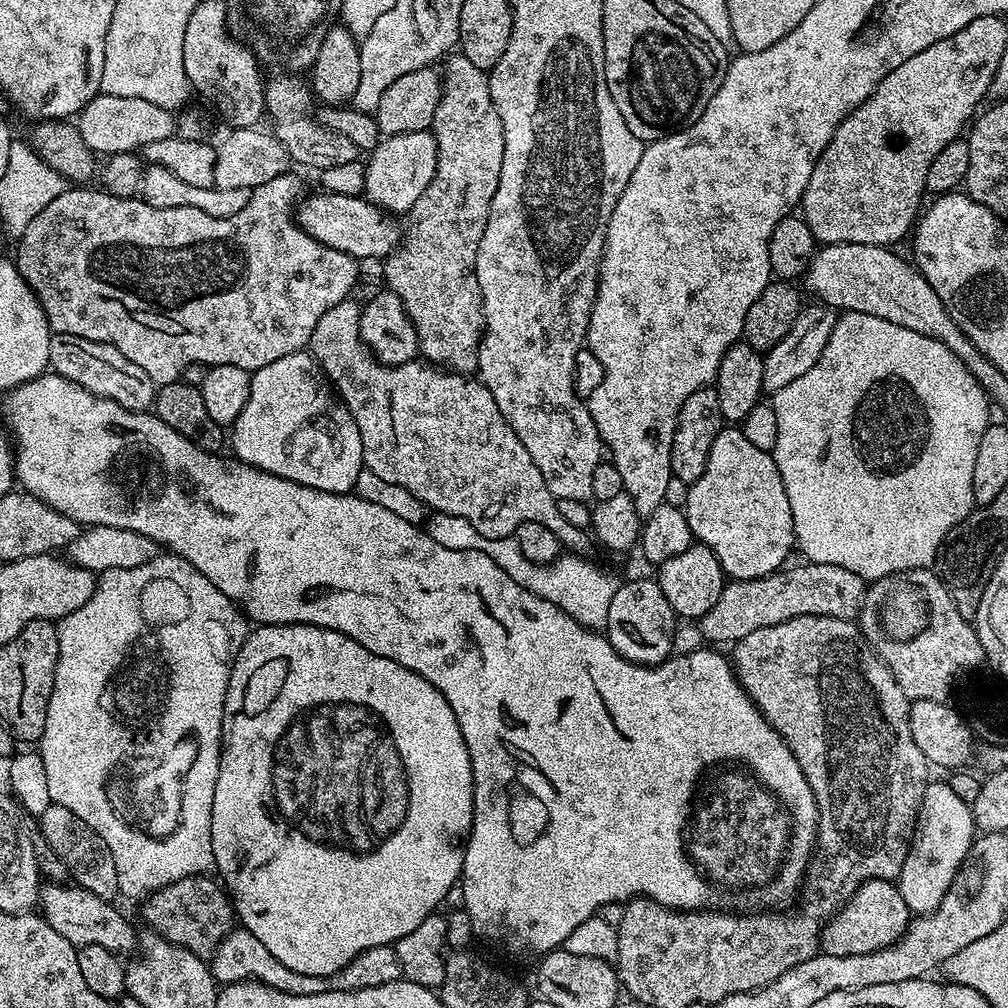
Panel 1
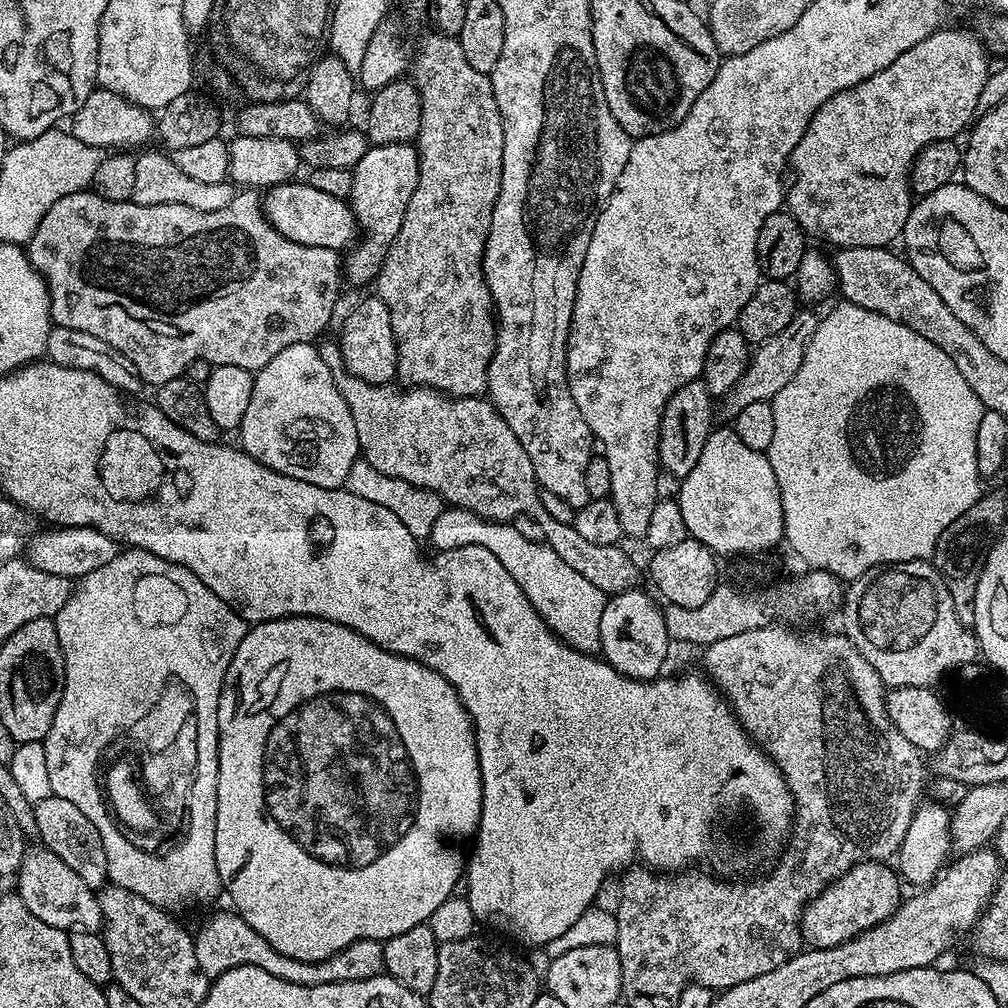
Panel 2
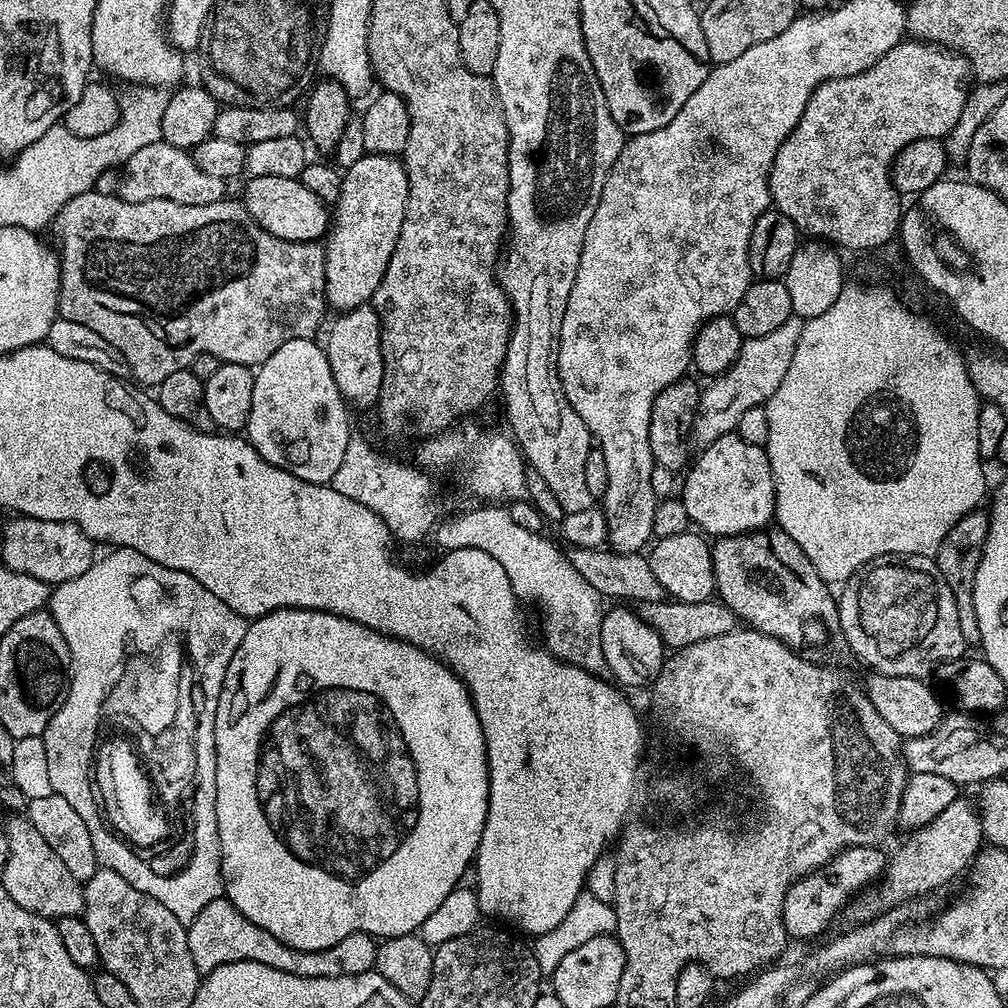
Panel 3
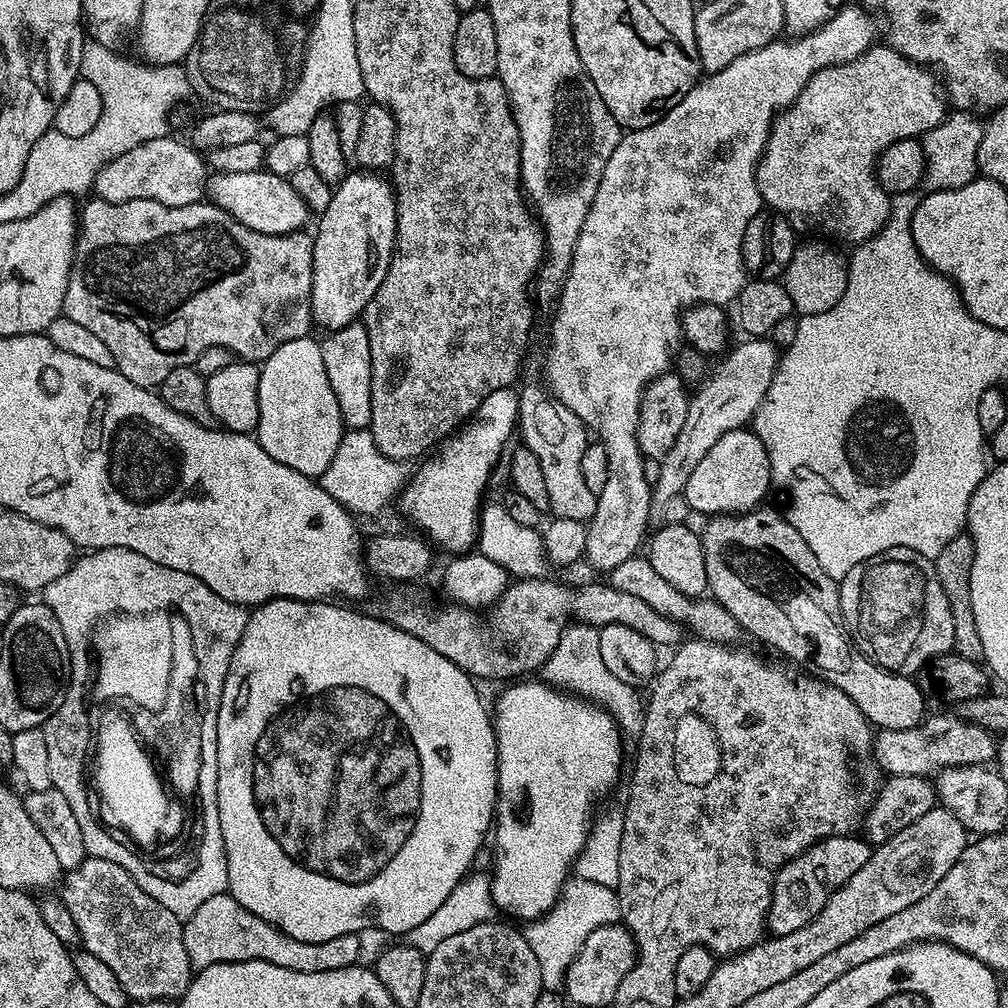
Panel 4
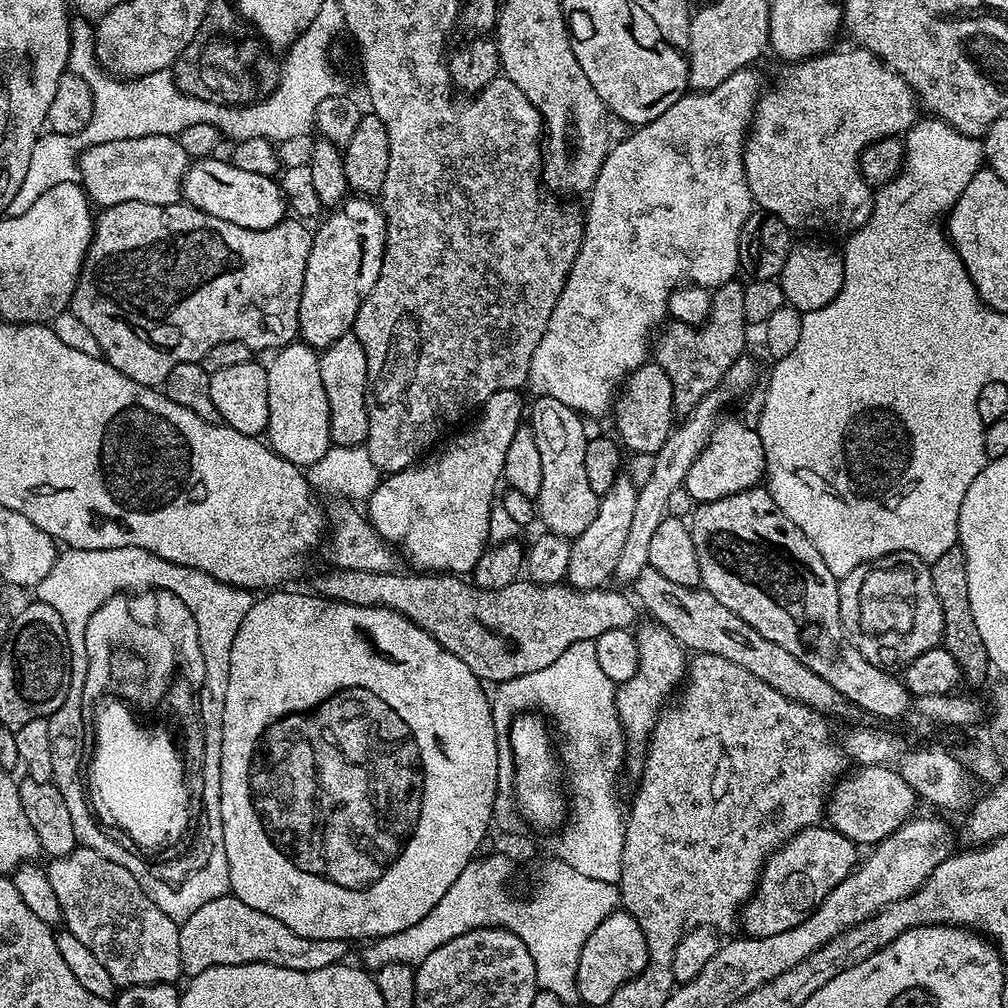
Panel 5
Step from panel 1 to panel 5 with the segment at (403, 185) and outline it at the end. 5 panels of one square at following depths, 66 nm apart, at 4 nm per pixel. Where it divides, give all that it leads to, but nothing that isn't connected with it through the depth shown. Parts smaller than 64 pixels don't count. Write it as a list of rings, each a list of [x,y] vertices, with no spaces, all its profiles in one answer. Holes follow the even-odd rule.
[[[345,199],[320,222],[320,233],[313,235],[310,258],[306,258],[306,278],[298,310],[299,339],[317,350],[329,348],[338,338],[349,335],[362,302],[374,290],[374,282],[378,282],[386,248],[384,213],[379,203],[371,199]]]

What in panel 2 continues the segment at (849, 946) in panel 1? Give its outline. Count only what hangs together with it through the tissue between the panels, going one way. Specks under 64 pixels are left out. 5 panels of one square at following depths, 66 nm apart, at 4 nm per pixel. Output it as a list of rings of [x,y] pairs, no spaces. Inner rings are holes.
[[[863,860],[849,872],[843,872],[831,884],[824,885],[804,905],[800,913],[800,934],[808,948],[833,948],[852,940],[859,932],[889,920],[902,903],[901,877],[891,863]]]

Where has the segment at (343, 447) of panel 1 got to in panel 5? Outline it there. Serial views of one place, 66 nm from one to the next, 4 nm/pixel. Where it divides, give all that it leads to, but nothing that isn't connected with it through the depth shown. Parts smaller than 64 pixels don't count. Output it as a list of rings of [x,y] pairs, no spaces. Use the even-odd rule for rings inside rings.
[[[303,342],[290,343],[273,356],[276,357],[266,364],[270,398],[266,440],[282,459],[304,470],[318,462],[333,445],[330,410],[326,392],[322,390],[320,357],[317,349],[309,348]]]

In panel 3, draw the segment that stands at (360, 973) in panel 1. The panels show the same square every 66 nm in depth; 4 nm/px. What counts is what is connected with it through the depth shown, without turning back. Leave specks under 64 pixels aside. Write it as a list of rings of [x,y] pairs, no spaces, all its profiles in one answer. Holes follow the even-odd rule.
[[[227,898],[210,902],[204,911],[187,925],[190,958],[201,974],[213,972],[218,966],[230,962],[262,962],[262,966],[274,966],[274,970],[286,970],[286,974],[298,974],[298,978],[342,978],[350,974],[366,974],[376,967],[377,937],[369,932],[346,934],[342,942],[326,950],[294,950],[286,942],[278,942],[274,934],[254,926],[246,914],[242,914]]]

